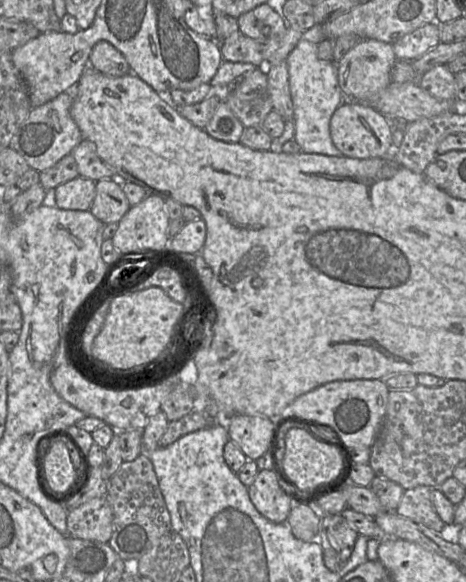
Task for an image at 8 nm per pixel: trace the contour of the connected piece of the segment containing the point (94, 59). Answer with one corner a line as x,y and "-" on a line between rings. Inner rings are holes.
104,40
94,45
89,55
89,66
111,77
120,77
131,72
124,55

